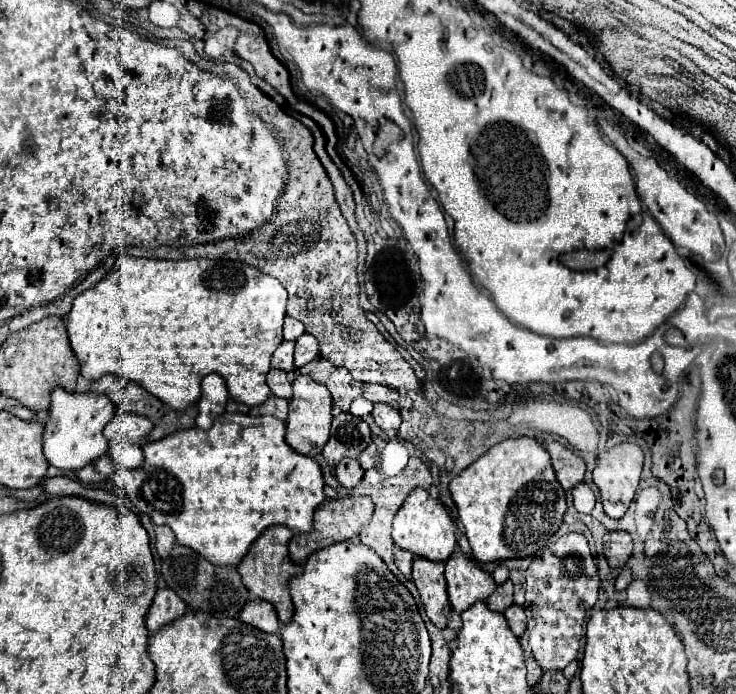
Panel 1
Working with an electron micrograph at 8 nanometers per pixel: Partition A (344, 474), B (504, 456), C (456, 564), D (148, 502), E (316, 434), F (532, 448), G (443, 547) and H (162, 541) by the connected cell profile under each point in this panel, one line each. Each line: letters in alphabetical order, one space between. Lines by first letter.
A
B F
C
D
E
G
H

